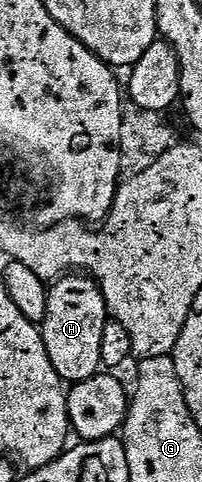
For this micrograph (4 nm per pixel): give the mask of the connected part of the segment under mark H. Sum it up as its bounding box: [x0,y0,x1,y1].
[39,274,107,385]

